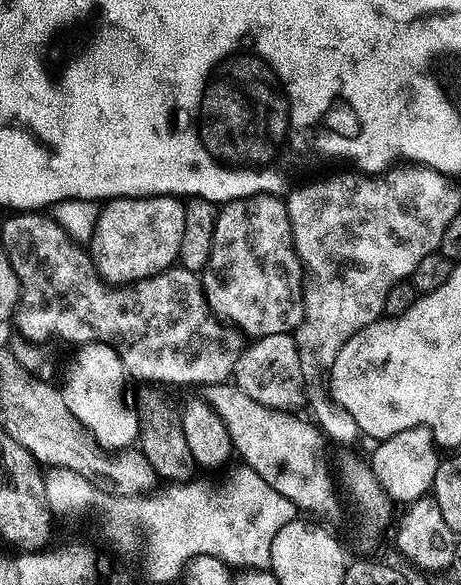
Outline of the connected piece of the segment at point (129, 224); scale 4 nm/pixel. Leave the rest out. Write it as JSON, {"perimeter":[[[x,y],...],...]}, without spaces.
{"perimeter":[[[122,196],[119,200],[108,200],[101,205],[98,221],[96,222],[96,230],[94,236],[88,241],[88,251],[94,257],[94,265],[98,271],[98,275],[111,286],[129,286],[135,284],[137,280],[143,280],[149,276],[155,276],[166,271],[167,268],[175,267],[178,251],[180,250],[180,237],[184,235],[184,210],[185,203],[177,196]]]}

